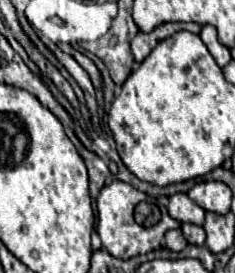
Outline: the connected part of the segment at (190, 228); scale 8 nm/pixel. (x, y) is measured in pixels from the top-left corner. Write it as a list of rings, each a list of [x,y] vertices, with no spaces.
[[[182,224],[182,232],[186,236],[186,240],[194,246],[202,246],[204,240],[206,240],[206,234],[204,234],[204,228],[202,226],[196,226],[196,224]]]

